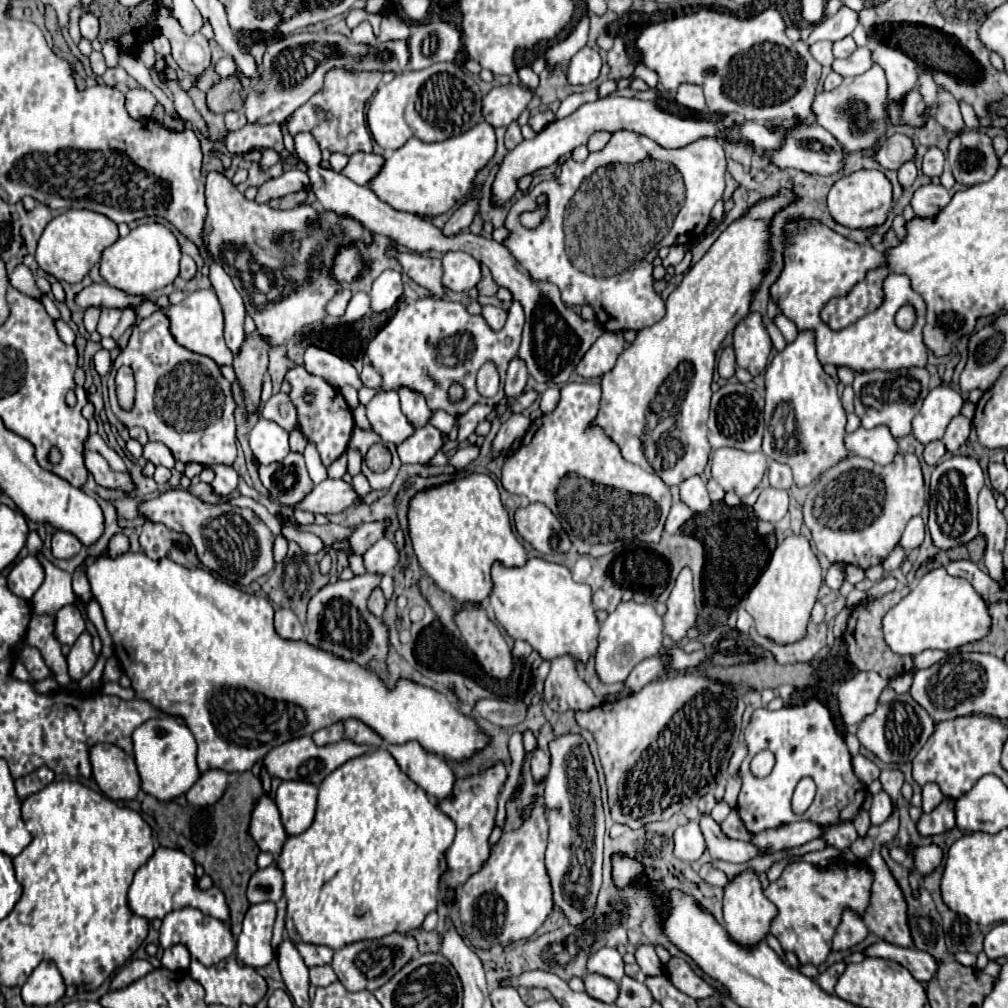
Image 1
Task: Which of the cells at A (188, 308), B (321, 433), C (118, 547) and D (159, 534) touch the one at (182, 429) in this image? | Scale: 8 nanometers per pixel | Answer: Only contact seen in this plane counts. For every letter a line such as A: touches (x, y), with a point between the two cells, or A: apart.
A: touches (185, 346)
B: apart
C: apart
D: apart

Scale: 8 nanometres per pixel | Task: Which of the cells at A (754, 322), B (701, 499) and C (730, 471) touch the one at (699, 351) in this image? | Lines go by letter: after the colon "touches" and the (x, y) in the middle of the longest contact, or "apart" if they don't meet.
A: touches (739, 321)
B: touches (689, 477)
C: touches (710, 458)

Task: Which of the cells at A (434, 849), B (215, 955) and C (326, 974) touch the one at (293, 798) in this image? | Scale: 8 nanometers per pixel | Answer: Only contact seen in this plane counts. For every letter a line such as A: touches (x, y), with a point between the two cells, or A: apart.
A: touches (313, 817)
B: apart
C: apart

